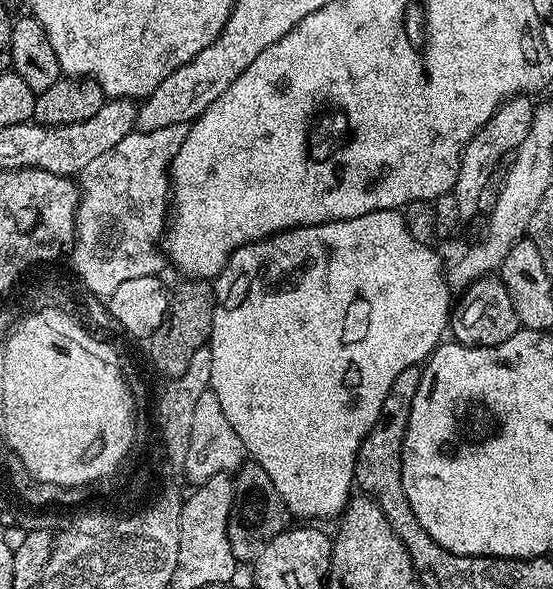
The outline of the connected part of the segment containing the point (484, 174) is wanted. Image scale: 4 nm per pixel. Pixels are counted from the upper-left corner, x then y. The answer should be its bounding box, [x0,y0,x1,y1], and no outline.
[452,95,535,219]

